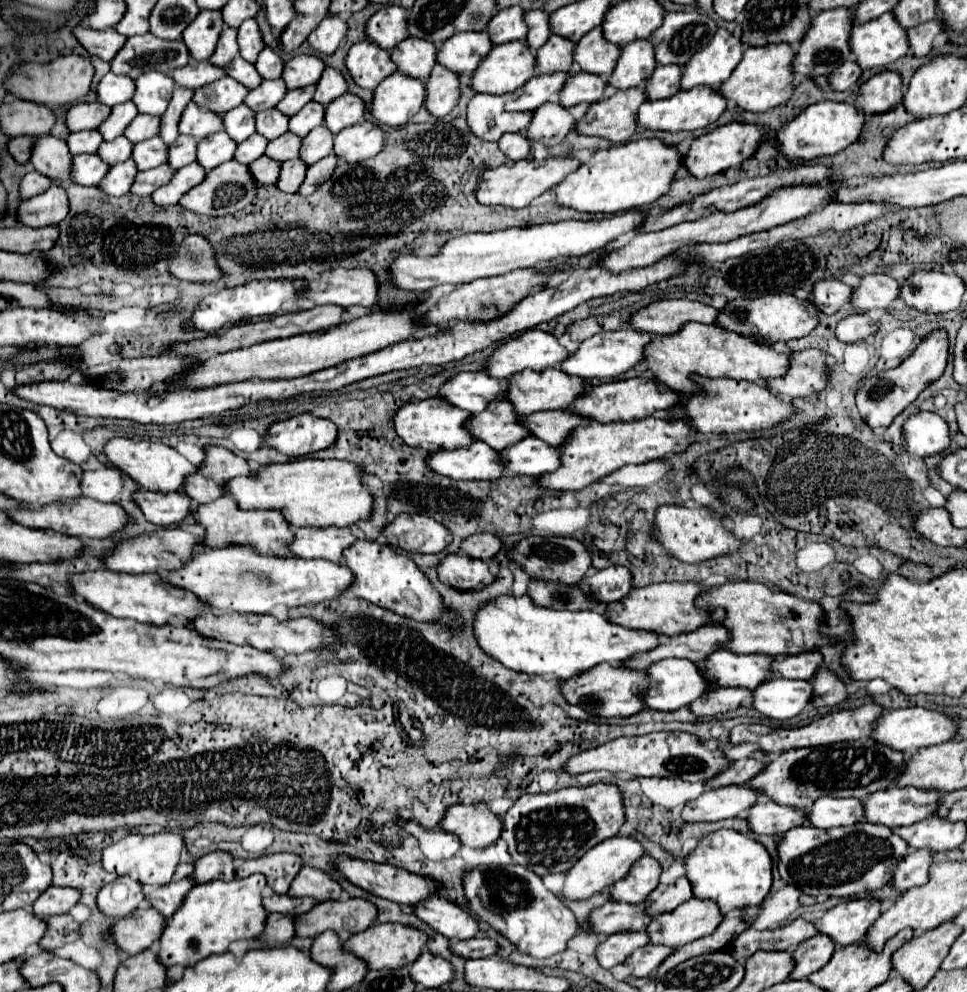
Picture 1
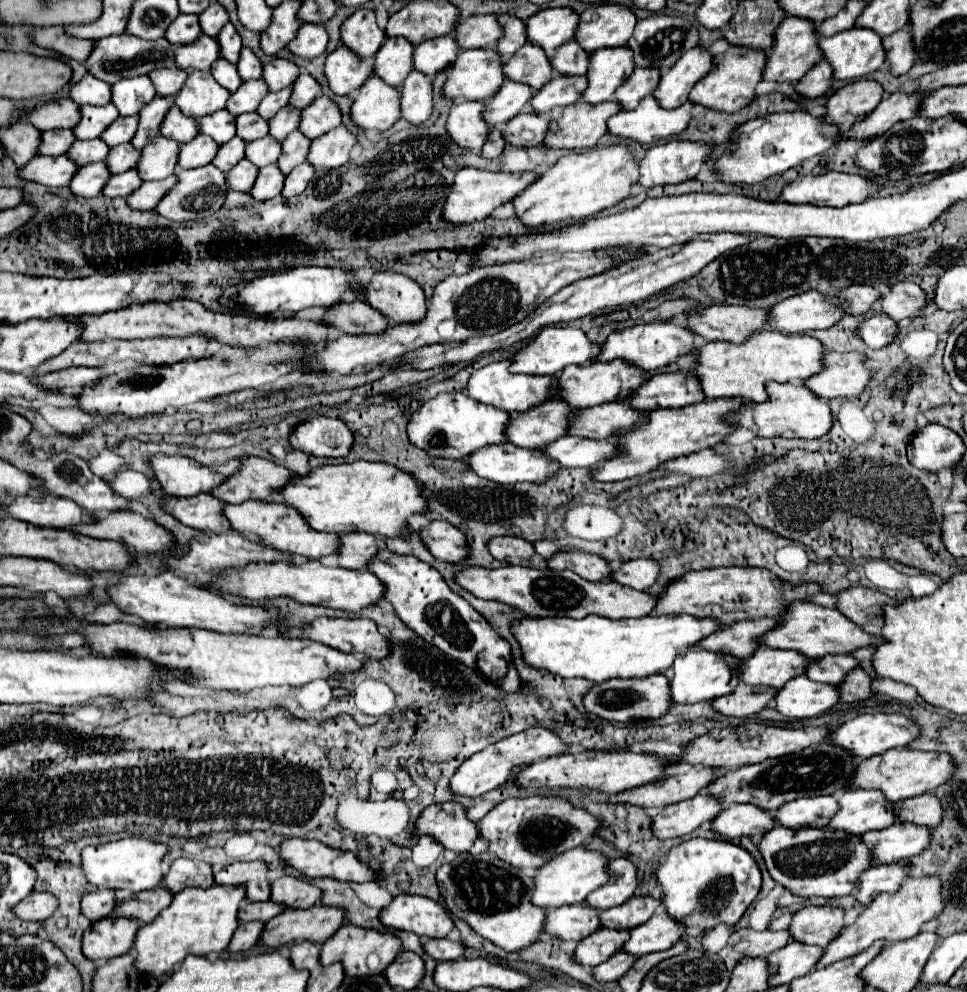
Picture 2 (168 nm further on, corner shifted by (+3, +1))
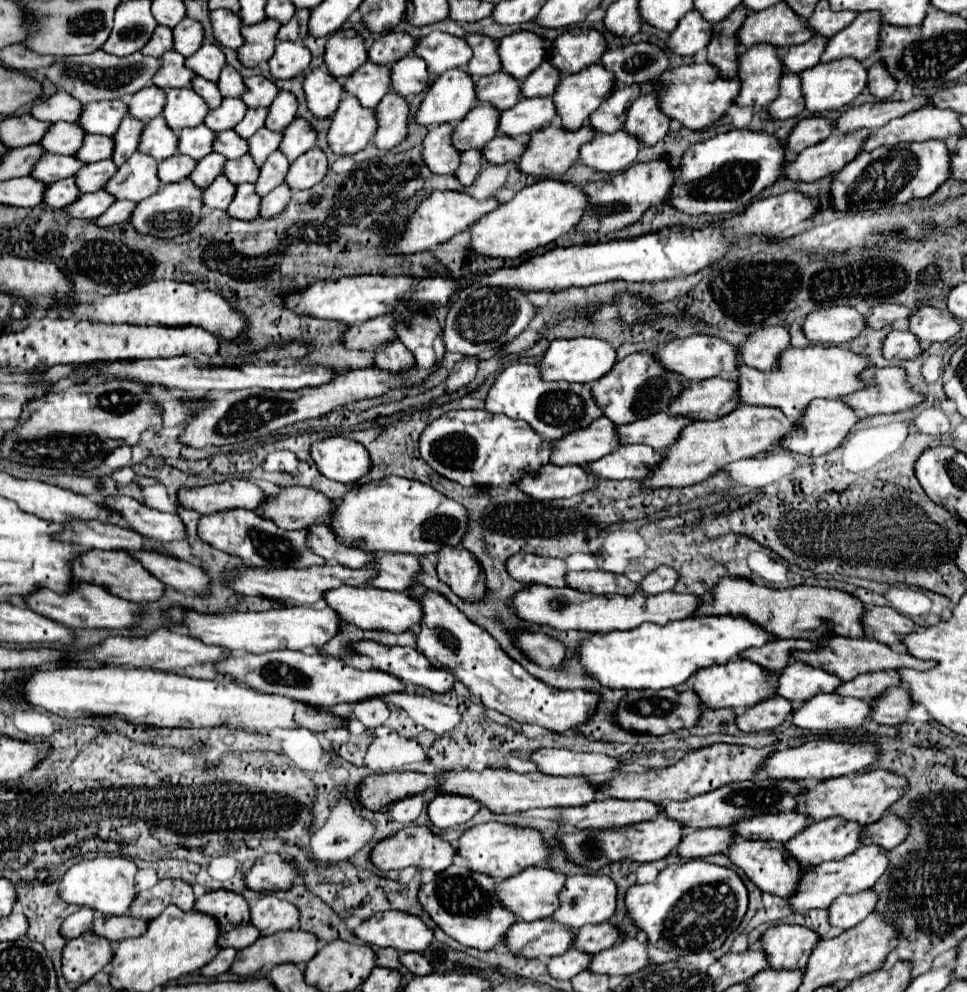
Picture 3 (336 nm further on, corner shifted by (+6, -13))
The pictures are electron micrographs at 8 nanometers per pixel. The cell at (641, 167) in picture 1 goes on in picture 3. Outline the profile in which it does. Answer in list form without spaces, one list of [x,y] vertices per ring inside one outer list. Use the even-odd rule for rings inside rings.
[[[542,178],[532,186],[520,190],[510,202],[500,204],[494,212],[478,220],[478,224],[470,228],[472,232],[470,248],[482,256],[518,258],[530,250],[554,242],[568,230],[574,230],[584,216],[586,202],[588,196],[582,186],[576,186],[574,182]]]

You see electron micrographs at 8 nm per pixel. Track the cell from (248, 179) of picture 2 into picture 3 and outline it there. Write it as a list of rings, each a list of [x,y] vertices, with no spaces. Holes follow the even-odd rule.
[[[220,176],[216,178],[206,190],[206,206],[208,208],[220,208],[220,210],[226,210],[230,206],[230,202],[234,200],[234,194],[236,194],[236,184],[232,184],[230,180],[226,180],[226,176]]]

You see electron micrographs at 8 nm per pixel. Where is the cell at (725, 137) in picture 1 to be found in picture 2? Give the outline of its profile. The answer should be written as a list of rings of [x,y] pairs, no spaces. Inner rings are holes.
[[[673,140],[651,146],[639,162],[639,184],[645,188],[679,184],[699,174],[709,156],[709,146],[701,142]]]

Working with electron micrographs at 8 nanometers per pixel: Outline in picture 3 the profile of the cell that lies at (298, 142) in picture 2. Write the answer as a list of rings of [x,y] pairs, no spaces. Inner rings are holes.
[[[280,150],[270,154],[270,158],[260,168],[260,176],[258,176],[258,182],[256,182],[258,194],[266,196],[270,190],[280,186],[284,182],[284,178],[286,178],[288,170],[290,170],[290,162]]]

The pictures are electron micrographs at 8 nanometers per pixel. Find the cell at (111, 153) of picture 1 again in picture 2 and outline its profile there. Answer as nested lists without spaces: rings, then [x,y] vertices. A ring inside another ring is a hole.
[[[75,140],[73,148],[69,148],[69,152],[65,152],[73,162],[77,162],[77,166],[89,164],[89,162],[101,162],[105,160],[109,152],[109,146],[103,140]]]

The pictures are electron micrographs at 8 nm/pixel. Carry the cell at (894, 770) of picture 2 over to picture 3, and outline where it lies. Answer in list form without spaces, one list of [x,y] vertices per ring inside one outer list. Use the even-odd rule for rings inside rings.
[[[870,770],[864,774],[854,774],[854,776],[840,776],[840,778],[830,778],[814,788],[806,790],[802,794],[802,802],[798,802],[798,812],[808,814],[812,820],[826,820],[832,816],[842,816],[850,818],[862,824],[872,824],[878,822],[888,808],[898,802],[908,790],[908,780],[892,770]]]

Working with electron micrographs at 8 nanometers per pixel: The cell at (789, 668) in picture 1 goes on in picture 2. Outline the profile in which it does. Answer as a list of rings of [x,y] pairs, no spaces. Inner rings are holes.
[[[825,656],[819,658],[815,664],[807,668],[807,676],[815,682],[825,682],[825,684],[841,684],[845,682],[845,676],[859,666],[859,660],[853,656]]]

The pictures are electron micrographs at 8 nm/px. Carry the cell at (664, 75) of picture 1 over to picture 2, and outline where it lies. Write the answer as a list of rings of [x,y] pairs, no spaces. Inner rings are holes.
[[[635,68],[633,76],[621,84],[615,92],[615,102],[621,106],[621,110],[633,110],[637,108],[639,100],[649,96],[657,88],[659,70],[655,68]]]

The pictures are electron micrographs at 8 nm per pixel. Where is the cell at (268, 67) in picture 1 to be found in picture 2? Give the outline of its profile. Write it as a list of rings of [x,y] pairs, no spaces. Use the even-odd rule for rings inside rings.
[[[241,48],[241,56],[237,62],[237,74],[241,76],[241,80],[257,80],[261,78],[261,72],[263,66],[259,58],[249,48]]]

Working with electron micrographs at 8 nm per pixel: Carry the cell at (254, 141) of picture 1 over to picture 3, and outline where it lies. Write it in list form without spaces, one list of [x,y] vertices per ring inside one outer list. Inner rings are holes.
[[[218,152],[208,154],[206,158],[200,160],[200,164],[194,168],[194,174],[190,174],[190,178],[196,186],[208,188],[224,172],[224,164],[226,164],[226,158],[222,158],[222,154]]]

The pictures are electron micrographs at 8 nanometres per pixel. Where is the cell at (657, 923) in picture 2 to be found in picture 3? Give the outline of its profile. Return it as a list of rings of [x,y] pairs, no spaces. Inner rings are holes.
[[[626,938],[620,944],[592,956],[590,972],[608,976],[626,976],[642,970],[648,964],[648,944],[636,938]]]

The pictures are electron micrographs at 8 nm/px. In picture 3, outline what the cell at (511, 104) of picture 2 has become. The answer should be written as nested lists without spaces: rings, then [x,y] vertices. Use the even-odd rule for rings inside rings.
[[[480,102],[460,124],[454,128],[454,146],[458,150],[484,148],[496,134],[502,110],[492,106],[490,102]]]

